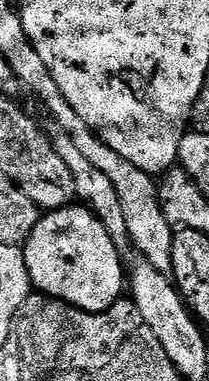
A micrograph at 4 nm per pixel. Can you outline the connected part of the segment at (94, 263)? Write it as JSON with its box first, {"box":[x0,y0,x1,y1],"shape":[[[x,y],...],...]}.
{"box":[22,204,126,314],"shape":[[[83,204],[47,211],[38,220],[34,232],[30,232],[30,236],[22,244],[22,249],[26,260],[26,272],[30,272],[30,280],[39,293],[68,302],[71,306],[91,314],[110,308],[125,293],[126,266],[124,270],[123,264],[120,263],[122,251],[116,247],[114,240],[110,240],[106,228],[96,219],[96,215]]]}

